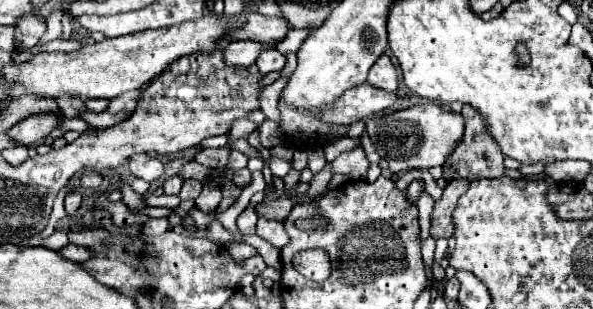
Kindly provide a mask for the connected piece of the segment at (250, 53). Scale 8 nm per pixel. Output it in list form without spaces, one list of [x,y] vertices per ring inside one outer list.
[[[236,41],[236,43],[228,43],[224,47],[224,55],[226,55],[226,63],[248,67],[266,49],[270,49],[270,45],[266,45],[266,43],[258,43],[258,41]]]

